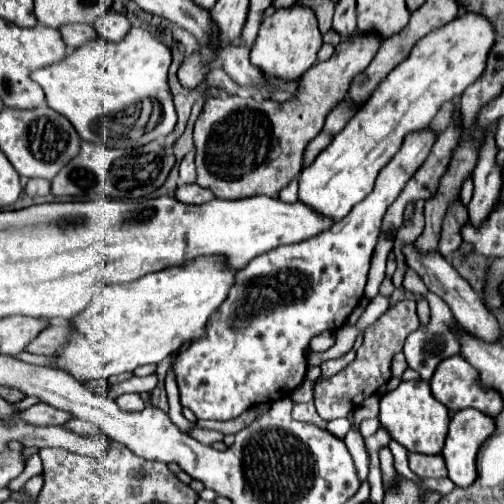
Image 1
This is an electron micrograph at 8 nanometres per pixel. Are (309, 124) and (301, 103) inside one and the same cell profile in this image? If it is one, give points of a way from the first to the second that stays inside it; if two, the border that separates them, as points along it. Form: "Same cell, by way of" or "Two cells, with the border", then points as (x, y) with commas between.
Same cell, by way of (306, 113)

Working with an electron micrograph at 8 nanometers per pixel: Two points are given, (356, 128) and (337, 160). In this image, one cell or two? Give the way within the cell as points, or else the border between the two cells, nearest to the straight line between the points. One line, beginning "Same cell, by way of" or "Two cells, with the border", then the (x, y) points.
Same cell, by way of (342, 161)

